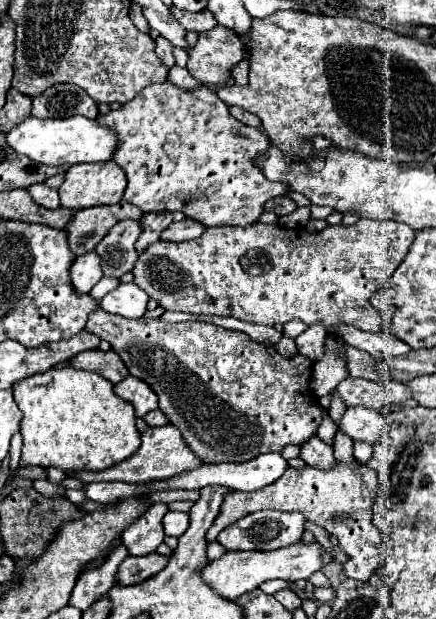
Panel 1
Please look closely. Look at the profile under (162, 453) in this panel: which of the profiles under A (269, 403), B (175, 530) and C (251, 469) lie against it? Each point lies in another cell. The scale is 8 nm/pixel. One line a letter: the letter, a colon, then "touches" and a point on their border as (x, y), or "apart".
A: touches (185, 443)
B: apart
C: touches (186, 470)

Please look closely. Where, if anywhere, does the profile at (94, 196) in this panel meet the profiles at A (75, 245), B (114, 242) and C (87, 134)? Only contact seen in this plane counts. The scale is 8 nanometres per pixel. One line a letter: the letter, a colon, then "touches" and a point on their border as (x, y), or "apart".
A: touches (97, 205)
B: apart
C: touches (88, 162)

